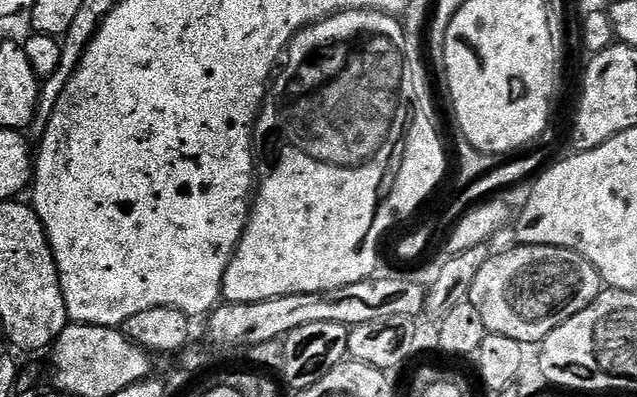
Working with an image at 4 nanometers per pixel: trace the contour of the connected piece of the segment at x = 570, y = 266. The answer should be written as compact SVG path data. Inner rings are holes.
M515 244L513 248L490 255L487 262L480 267L475 282L471 285L468 299L472 307L476 307L476 311L484 318L487 333L508 335L510 342L541 343L553 329L560 327L560 323L584 311L584 307L591 305L598 298L598 294L603 292L602 277L583 253L551 245Z

